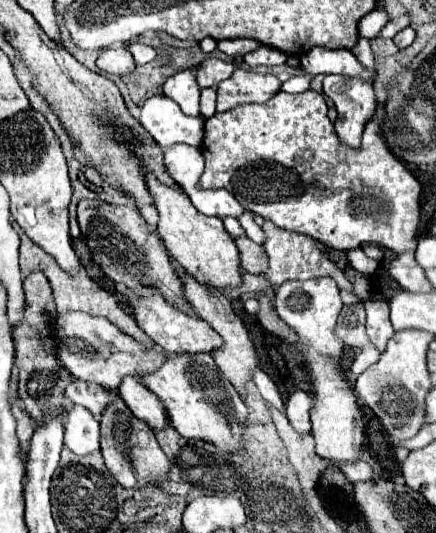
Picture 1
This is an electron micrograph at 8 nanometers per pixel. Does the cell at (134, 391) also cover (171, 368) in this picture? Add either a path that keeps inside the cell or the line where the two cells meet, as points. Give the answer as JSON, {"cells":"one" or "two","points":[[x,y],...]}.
{"cells":"two","points":[[141,380],[162,402],[168,414],[170,424]]}

